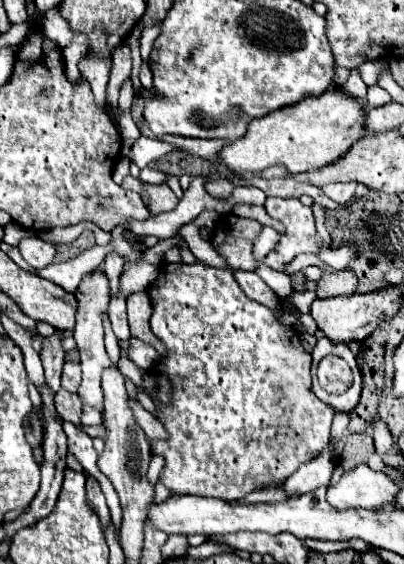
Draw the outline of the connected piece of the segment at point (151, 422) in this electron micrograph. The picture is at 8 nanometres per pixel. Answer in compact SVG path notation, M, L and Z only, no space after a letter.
M128 399L128 405L130 405L130 409L132 409L132 413L134 413L136 421L138 421L138 425L148 435L148 439L162 439L162 437L166 437L166 431L162 429L162 425L158 423L158 419L150 411L146 411L136 399Z

